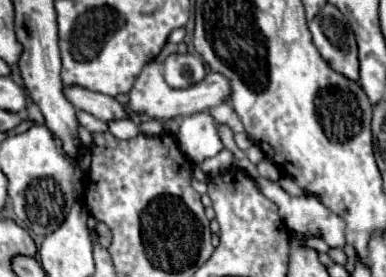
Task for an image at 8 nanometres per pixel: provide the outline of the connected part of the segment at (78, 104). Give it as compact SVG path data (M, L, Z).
M64 85L64 95L76 109L92 113L94 117L98 117L102 121L128 117L124 107L110 95L94 93L94 91L80 87L80 85Z

